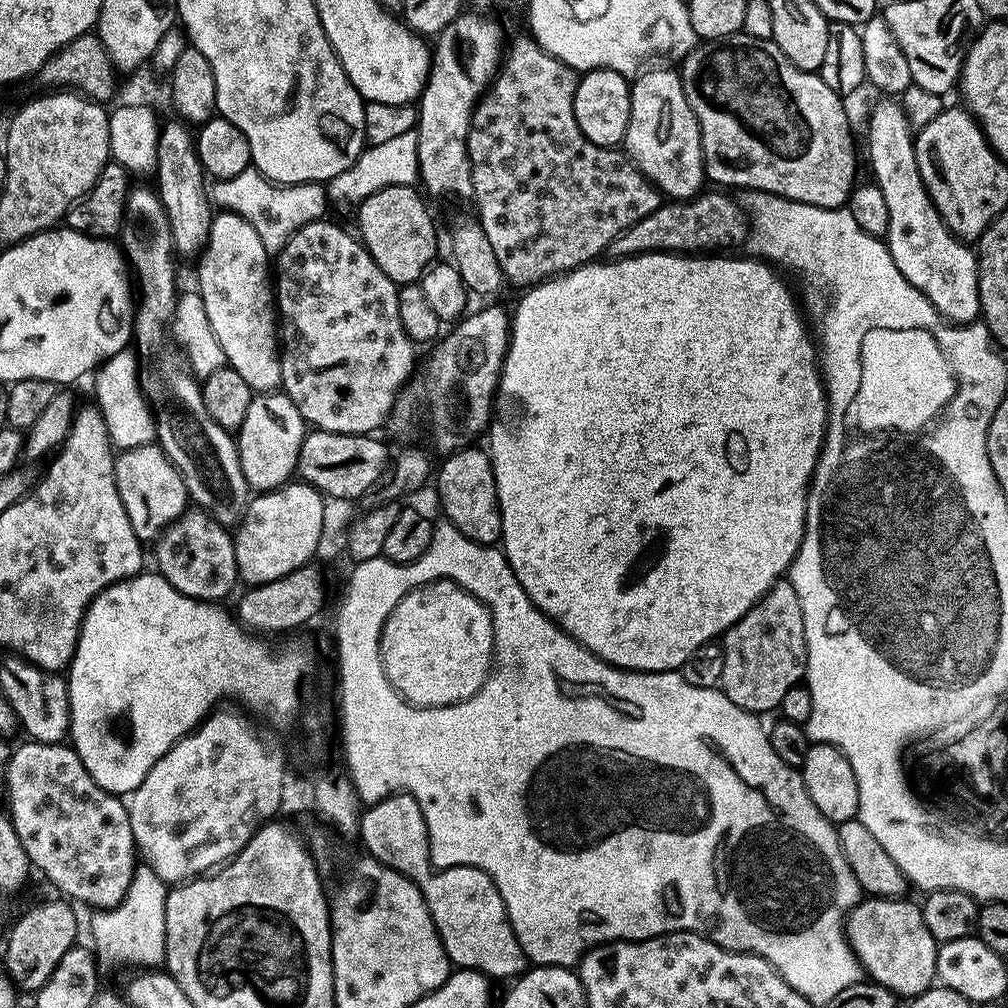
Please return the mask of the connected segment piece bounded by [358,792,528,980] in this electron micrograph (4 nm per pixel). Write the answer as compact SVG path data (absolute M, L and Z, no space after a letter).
M401 792L385 796L388 797L361 813L358 838L365 846L365 853L419 883L440 941L455 967L474 969L494 980L521 975L528 960L508 923L505 904L490 876L476 867L450 867L430 872L428 831L417 800Z

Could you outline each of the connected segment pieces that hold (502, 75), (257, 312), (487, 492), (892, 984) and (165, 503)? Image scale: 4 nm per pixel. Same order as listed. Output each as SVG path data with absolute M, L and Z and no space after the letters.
M524 34L516 41L507 45L506 51L503 53L500 61L499 69L496 73L495 80L492 81L487 92L480 98L476 109L472 111L472 125L468 131L468 157L470 158L470 166L472 167L472 200L476 204L475 215L478 217L478 223L482 226L482 230L486 234L486 242L490 242L490 246L494 250L494 258L497 259L497 264L502 270L505 281L510 285L524 284L523 286L531 286L540 283L541 280L548 279L549 276L559 276L561 272L569 272L571 268L581 268L584 264L593 263L597 258L603 257L607 253L610 242L614 242L614 238L618 238L618 234L622 234L630 226L634 226L634 222L638 222L642 218L646 218L646 214L654 214L654 210L658 210L662 203L662 193L656 185L651 184L643 174L636 169L636 165L628 159L627 155L619 147L613 146L611 148L603 148L594 142L590 142L590 138L586 138L586 134L582 134L582 130L578 126L578 118L574 114L574 94L576 93L576 86L578 83L578 73L576 69L566 66L558 58L554 58L546 50L542 50L542 46L538 46L538 42L533 40L531 35Z
M217 211L212 218L212 225L208 234L208 243L204 245L204 251L198 257L200 265L196 268L196 284L202 302L206 302L206 314L210 317L210 327L214 329L214 338L218 338L218 342L222 345L222 354L226 354L228 359L227 367L238 370L239 376L246 381L246 386L250 386L253 393L275 392L281 387L280 379L282 378L282 370L280 369L280 348L278 347L278 313L274 303L274 284L270 279L270 253L266 250L266 246L262 246L262 238L258 238L258 230L254 230L254 226L250 226L250 222L246 222L238 214L233 212Z
M465 446L445 455L436 476L436 492L444 507L447 523L453 524L467 540L492 546L500 540L500 503L496 493L496 479L492 457L483 447Z
M873 896L861 899L860 903L848 913L846 935L852 953L859 958L861 969L867 979L874 984L881 984L896 993L900 998L921 996L927 988L937 983L936 979L936 949L938 941L930 929L926 927L923 907L919 903L911 904L908 898L893 898L891 896Z
M140 442L125 448L128 449L116 456L114 466L118 498L122 498L122 506L126 506L126 518L130 518L130 526L134 526L137 538L141 542L152 542L189 507L186 482L182 482L182 474L178 474L159 444Z

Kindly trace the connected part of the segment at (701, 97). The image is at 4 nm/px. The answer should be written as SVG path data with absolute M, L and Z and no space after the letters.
M737 34L722 40L710 40L697 43L696 47L683 57L679 65L680 81L686 94L686 102L690 102L690 110L694 110L694 118L698 120L700 137L702 138L702 154L704 155L704 175L713 185L754 192L769 192L775 196L785 196L798 202L806 202L810 206L823 208L843 208L848 203L848 196L858 183L856 177L856 140L852 137L852 128L848 125L848 112L844 109L841 93L830 90L826 82L815 72L798 70L773 40L763 40L753 36Z

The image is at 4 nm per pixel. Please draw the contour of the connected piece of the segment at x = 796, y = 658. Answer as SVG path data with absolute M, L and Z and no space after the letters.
M787 579L777 580L737 624L723 633L722 643L726 662L719 687L726 698L747 712L765 714L771 708L779 709L786 692L805 679L808 666L802 606L794 586Z

